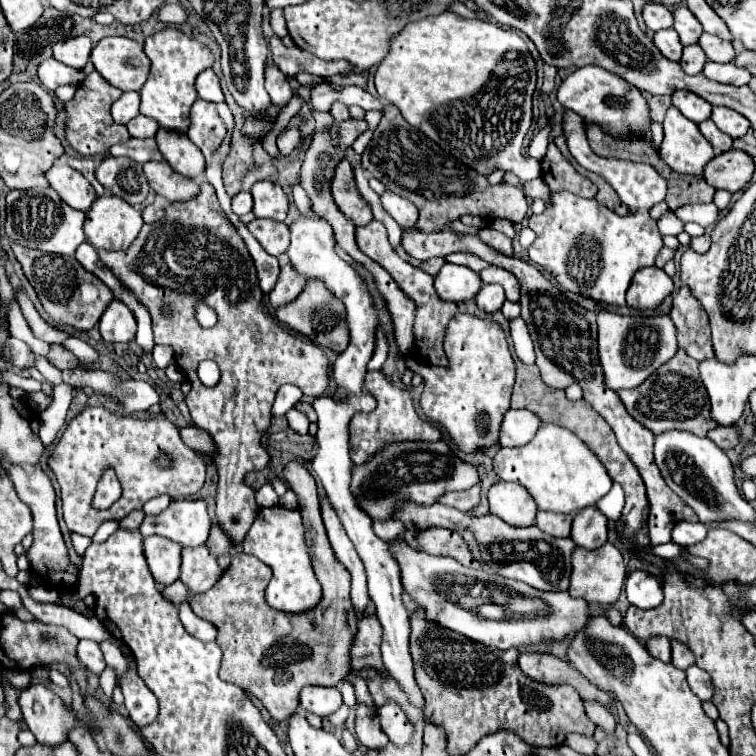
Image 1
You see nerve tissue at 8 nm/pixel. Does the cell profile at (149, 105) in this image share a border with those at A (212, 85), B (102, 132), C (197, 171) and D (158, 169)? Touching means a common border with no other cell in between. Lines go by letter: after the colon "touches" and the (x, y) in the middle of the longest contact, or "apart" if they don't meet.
A: touches (196, 78)
B: apart
C: touches (172, 129)
D: apart

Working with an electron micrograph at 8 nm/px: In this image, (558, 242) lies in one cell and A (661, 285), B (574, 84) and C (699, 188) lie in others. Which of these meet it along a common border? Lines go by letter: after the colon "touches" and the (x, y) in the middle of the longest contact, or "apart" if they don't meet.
A: touches (631, 279)
B: touches (576, 113)
C: touches (667, 184)

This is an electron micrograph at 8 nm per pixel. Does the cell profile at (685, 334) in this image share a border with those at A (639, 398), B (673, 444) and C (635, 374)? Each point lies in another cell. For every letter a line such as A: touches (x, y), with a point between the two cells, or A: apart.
A: touches (688, 354)
B: apart
C: touches (675, 330)

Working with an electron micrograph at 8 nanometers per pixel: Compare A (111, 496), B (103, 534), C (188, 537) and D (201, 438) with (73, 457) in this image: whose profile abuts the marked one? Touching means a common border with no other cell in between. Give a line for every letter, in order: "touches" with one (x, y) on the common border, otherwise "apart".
A: touches (96, 486)
B: touches (102, 523)
C: touches (180, 498)
D: touches (185, 443)

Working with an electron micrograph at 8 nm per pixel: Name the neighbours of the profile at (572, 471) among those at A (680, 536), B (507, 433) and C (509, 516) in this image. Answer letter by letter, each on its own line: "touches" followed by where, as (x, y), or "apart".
A: apart
B: touches (525, 443)
C: touches (526, 491)

